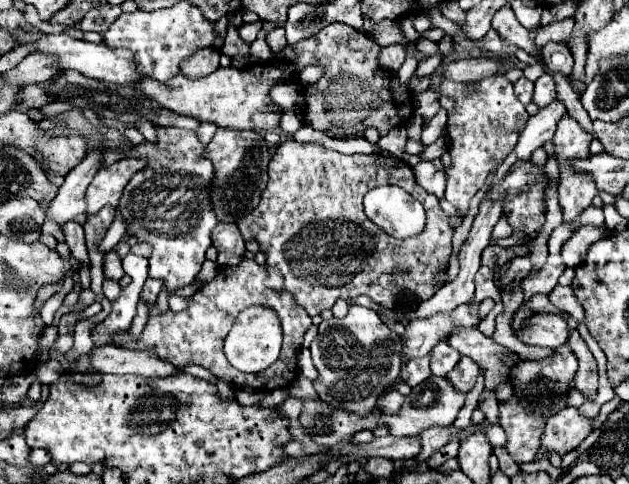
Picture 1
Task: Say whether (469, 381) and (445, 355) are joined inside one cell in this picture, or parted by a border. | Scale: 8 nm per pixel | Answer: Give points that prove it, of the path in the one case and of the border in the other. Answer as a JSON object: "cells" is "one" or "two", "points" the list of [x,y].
{"cells":"two","points":[[446,377],[446,375],[450,374],[450,371],[454,370],[454,367],[457,367],[458,361],[461,359],[461,356]]}

